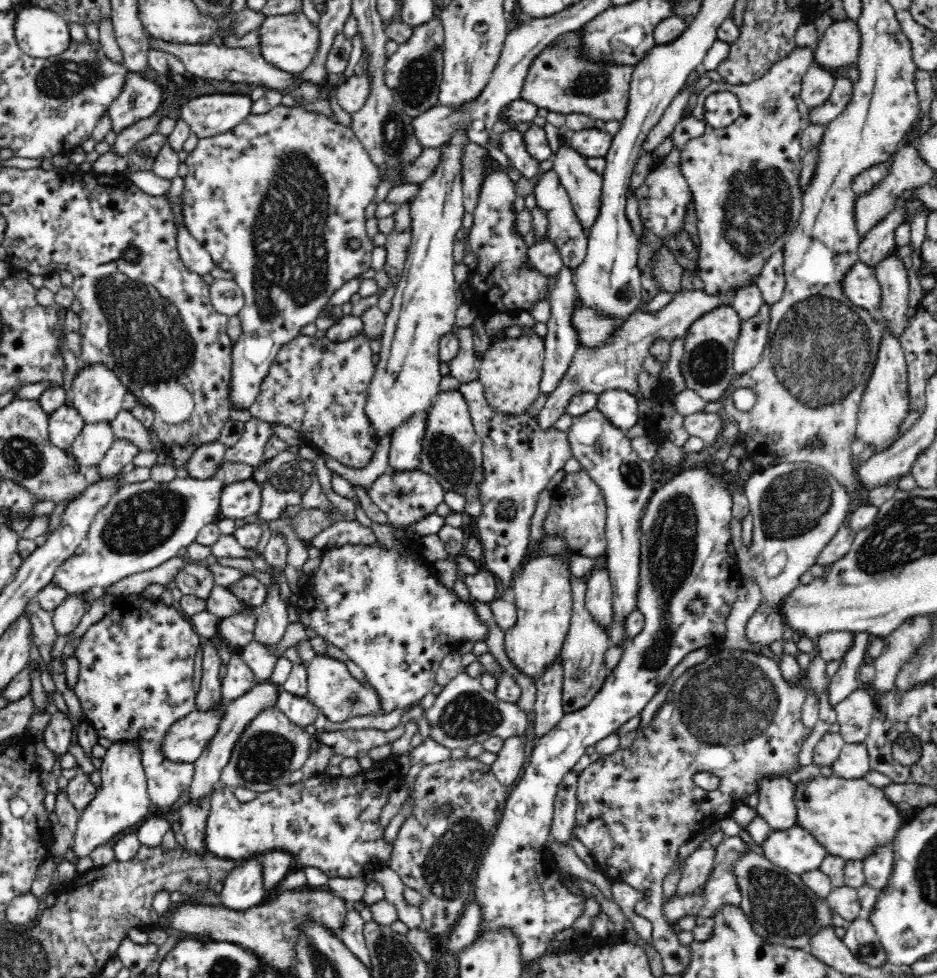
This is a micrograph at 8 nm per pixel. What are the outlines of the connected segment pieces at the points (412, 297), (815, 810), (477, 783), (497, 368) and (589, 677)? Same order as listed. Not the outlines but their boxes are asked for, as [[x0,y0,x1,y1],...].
[[365,129,470,440],[794,774,907,861],[386,758,509,936],[477,334,545,417],[561,576,610,714]]

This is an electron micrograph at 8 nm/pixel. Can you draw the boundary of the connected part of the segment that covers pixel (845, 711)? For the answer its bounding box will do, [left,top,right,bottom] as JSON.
[835,687,873,742]

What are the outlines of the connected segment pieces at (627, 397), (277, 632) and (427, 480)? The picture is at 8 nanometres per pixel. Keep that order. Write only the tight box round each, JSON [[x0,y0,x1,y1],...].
[[597,388,639,431],[252,584,290,648],[367,468,445,532]]

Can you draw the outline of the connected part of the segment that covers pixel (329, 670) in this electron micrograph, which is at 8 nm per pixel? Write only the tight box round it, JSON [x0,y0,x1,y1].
[306,655,386,723]

